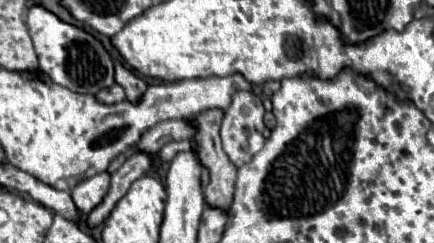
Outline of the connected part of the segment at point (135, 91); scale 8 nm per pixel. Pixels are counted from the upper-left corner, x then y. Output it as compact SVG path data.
M115 62L115 82L125 90L129 102L139 102L141 96L145 94L145 90L147 90L145 80L139 78L139 76L135 76L121 62Z

